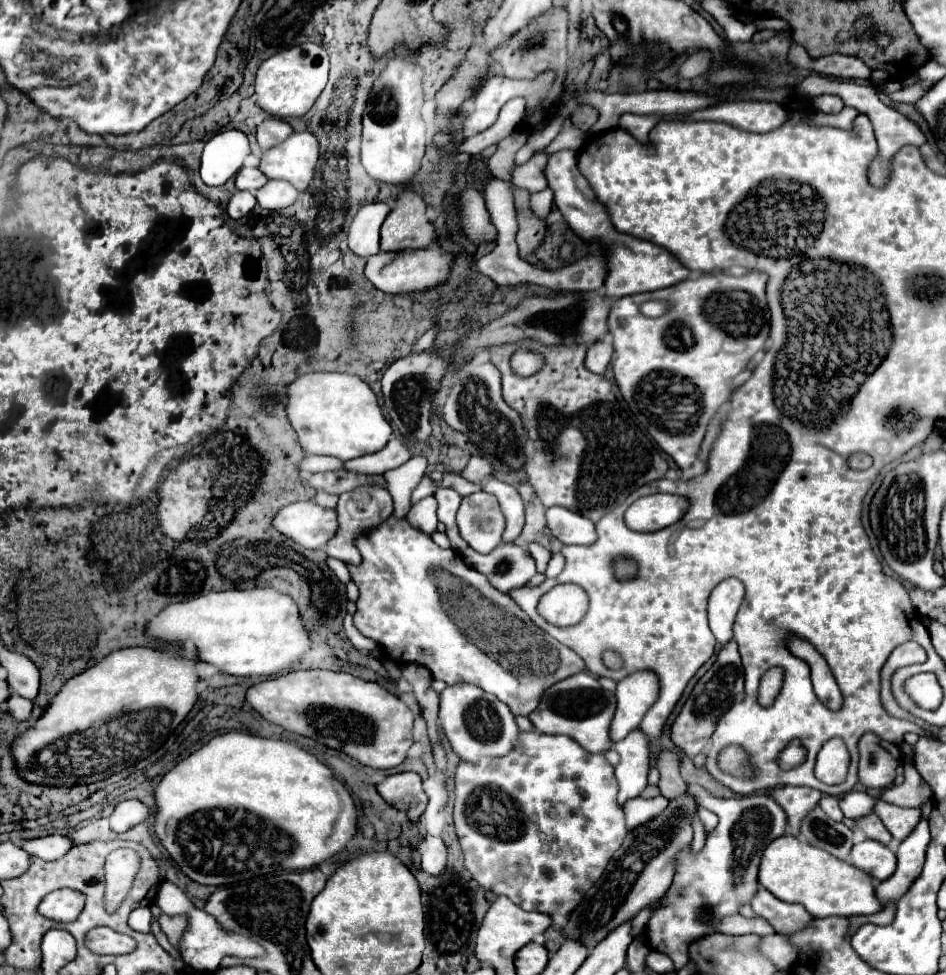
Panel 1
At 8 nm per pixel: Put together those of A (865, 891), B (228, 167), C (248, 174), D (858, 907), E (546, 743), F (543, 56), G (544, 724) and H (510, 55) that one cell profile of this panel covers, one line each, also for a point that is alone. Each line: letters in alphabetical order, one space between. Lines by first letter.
A D
B
C
E
F H
G

